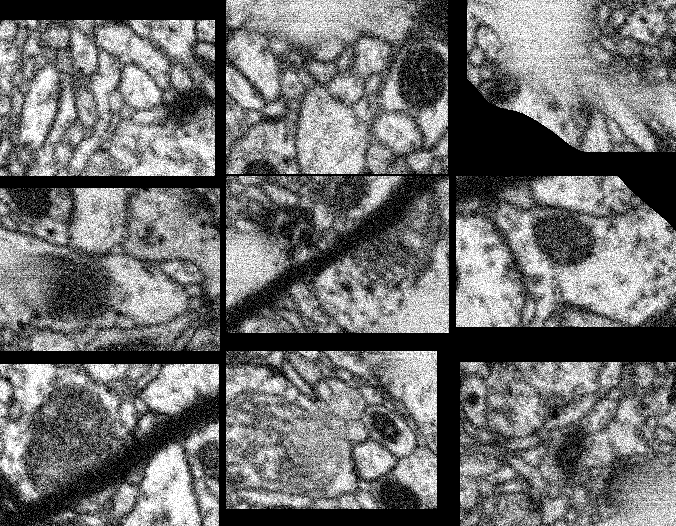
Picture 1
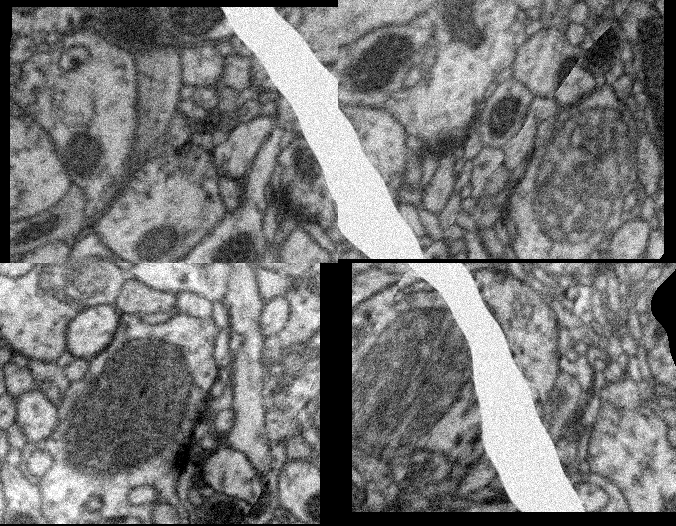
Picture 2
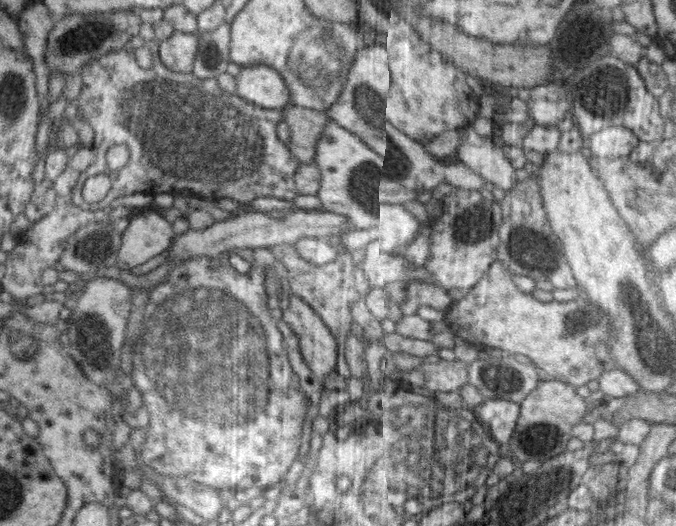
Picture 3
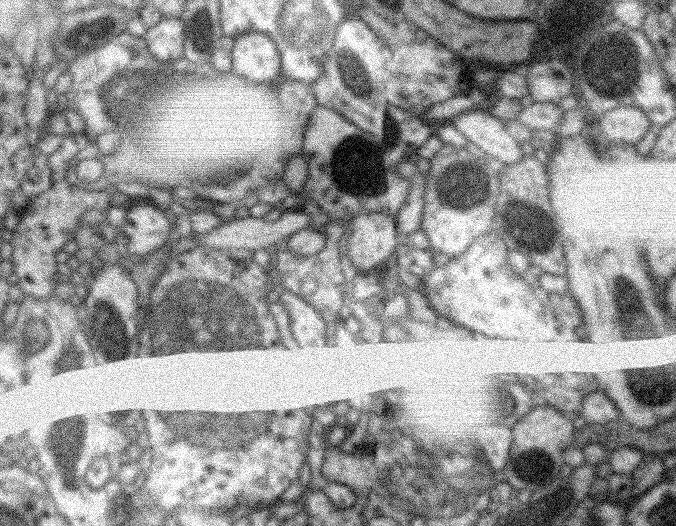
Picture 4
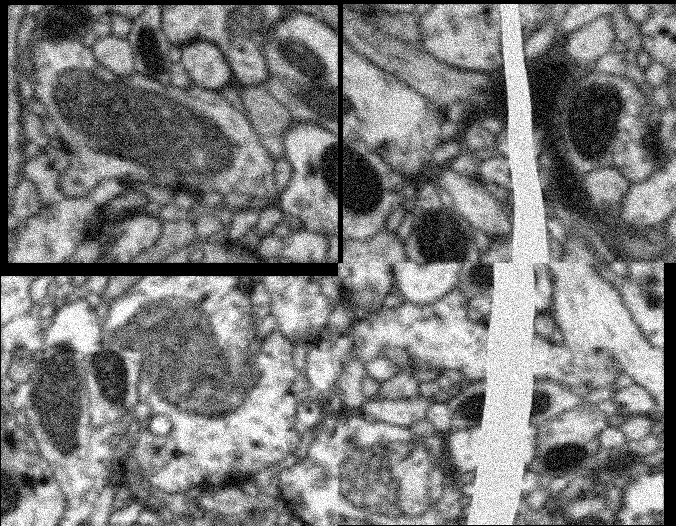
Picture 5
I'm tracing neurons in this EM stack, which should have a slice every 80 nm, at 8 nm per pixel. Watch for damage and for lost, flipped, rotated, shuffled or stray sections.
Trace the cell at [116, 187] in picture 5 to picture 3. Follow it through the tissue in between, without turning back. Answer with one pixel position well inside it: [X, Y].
[40, 249]

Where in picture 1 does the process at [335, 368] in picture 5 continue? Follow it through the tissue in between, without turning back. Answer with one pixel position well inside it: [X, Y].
[39, 111]

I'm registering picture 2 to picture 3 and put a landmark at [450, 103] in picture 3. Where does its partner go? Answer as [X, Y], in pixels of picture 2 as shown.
[192, 170]

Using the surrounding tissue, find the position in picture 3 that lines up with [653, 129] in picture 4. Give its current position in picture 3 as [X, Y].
[642, 148]

